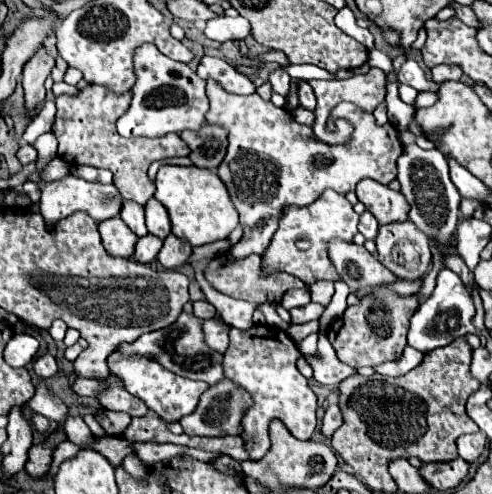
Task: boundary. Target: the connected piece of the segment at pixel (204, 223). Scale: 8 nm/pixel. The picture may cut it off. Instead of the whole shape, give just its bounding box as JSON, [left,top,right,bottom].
[155,165,239,247]

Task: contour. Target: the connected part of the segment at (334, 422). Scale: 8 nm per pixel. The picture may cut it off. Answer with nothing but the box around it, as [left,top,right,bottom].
[321,403,343,437]

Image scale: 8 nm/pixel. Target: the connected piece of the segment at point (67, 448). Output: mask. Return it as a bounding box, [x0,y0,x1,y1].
[49,441,81,475]

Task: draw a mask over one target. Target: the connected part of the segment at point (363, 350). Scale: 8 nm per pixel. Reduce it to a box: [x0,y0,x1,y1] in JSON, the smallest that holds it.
[327,287,419,369]

